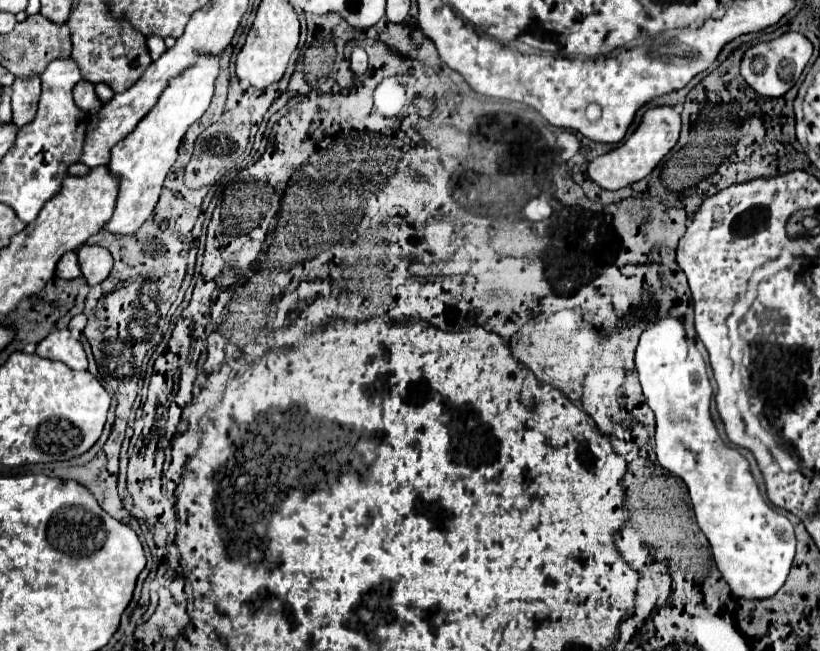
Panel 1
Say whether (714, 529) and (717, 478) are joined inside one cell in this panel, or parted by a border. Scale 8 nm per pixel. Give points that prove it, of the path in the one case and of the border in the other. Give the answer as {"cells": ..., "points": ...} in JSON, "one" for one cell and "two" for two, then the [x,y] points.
{"cells":"one","points":[[728,508]]}

